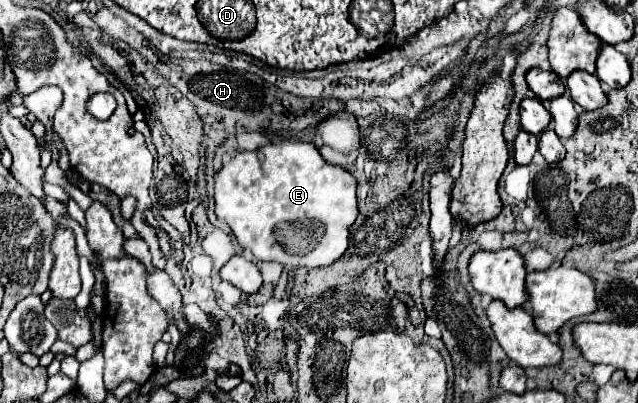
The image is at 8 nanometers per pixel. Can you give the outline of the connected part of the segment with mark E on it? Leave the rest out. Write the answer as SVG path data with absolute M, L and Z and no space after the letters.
M287 139L281 143L271 143L265 145L257 151L237 151L229 161L223 163L221 171L215 175L215 215L219 221L227 223L233 231L233 235L237 237L239 245L243 249L249 249L257 261L275 261L281 265L291 265L291 267L307 267L307 269L315 269L315 267L329 267L333 265L349 247L349 229L355 223L359 209L357 209L357 197L355 197L355 189L357 189L357 181L351 173L347 173L345 169L327 163L317 147L313 143L303 143L303 141L295 141L295 139Z

